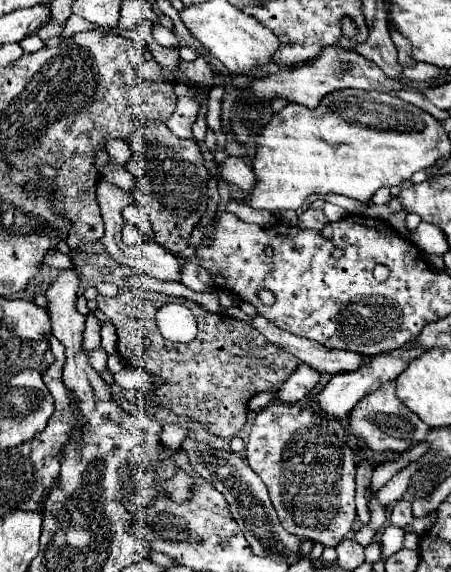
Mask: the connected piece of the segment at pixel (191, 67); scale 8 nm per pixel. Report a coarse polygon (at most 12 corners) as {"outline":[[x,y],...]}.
{"outline":[[202,55],[196,61],[180,59],[188,79],[206,91],[212,85],[212,69]]}

